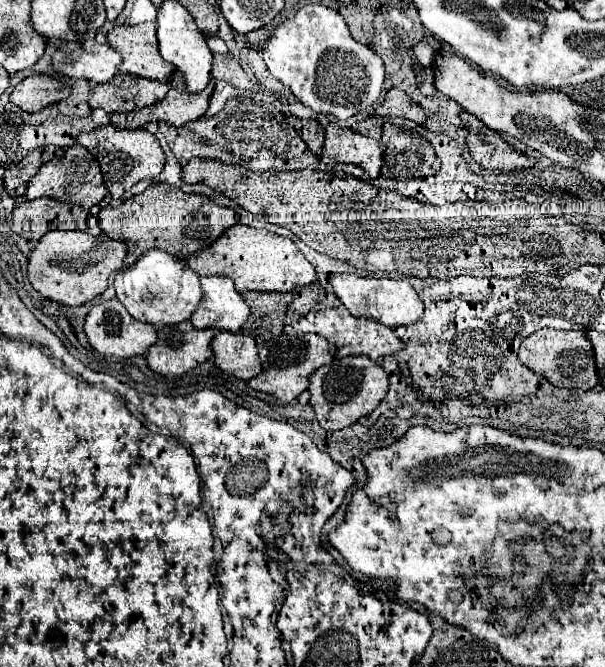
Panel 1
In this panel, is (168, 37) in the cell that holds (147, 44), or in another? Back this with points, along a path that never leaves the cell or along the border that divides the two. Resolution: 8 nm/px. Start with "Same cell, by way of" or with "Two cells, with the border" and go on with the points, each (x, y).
Two cells, with the border (156, 23), (156, 36), (158, 39), (159, 53), (167, 63), (171, 63), (171, 65), (174, 65), (176, 70)

